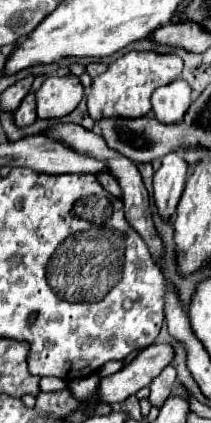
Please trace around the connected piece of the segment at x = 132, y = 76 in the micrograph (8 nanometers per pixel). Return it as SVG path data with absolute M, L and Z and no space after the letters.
M130 51L122 57L118 57L114 63L108 65L108 69L92 79L90 91L88 91L88 113L94 121L102 117L142 117L146 115L150 105L150 95L156 87L166 85L180 77L182 71L182 59L174 53L160 55L156 51Z

